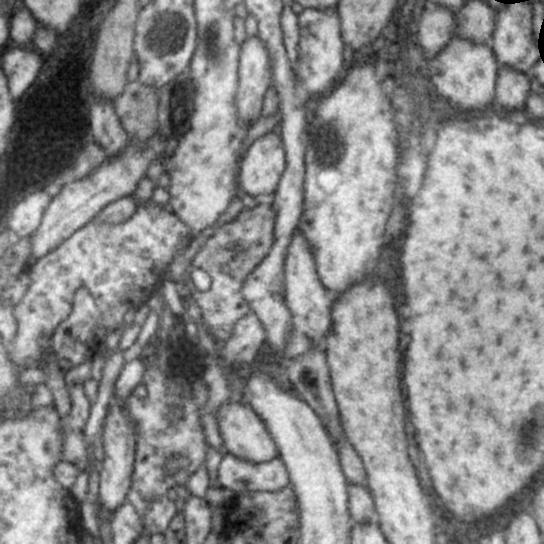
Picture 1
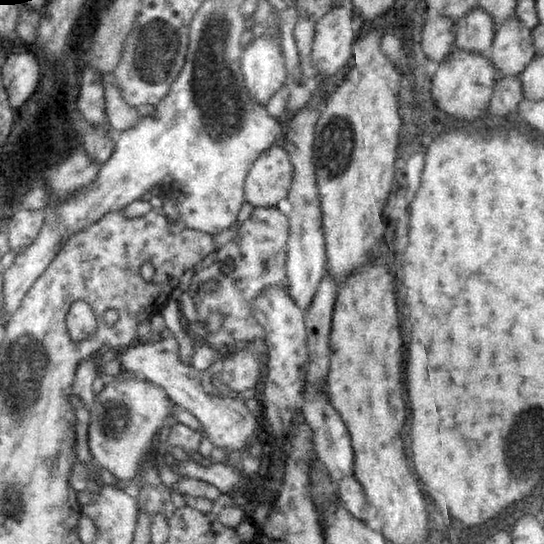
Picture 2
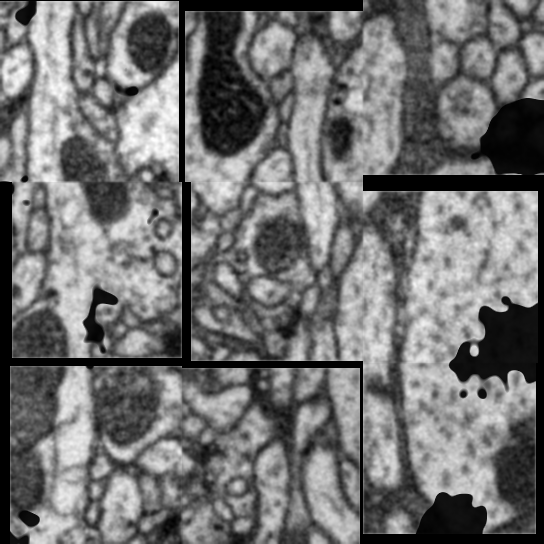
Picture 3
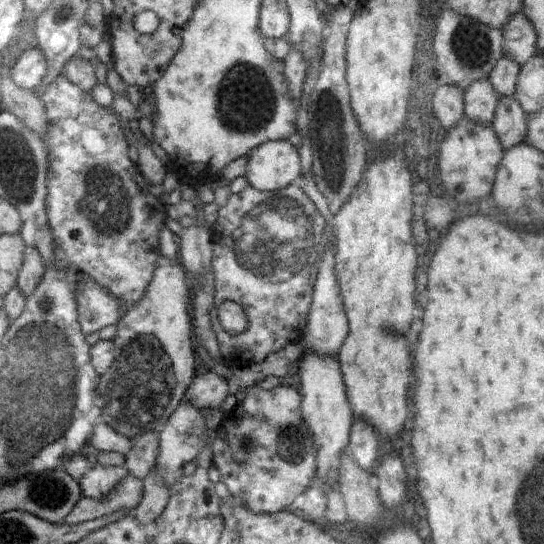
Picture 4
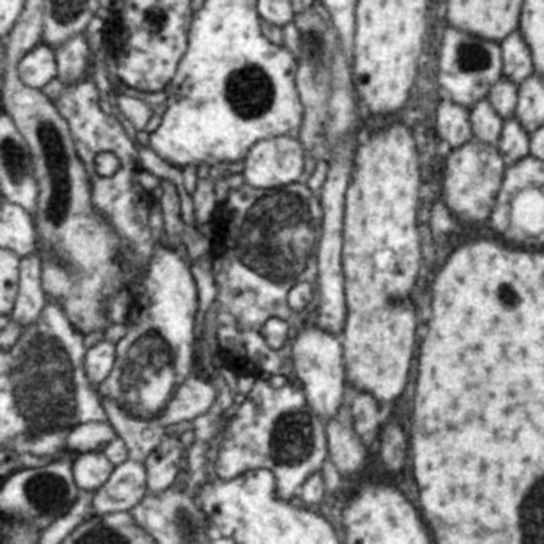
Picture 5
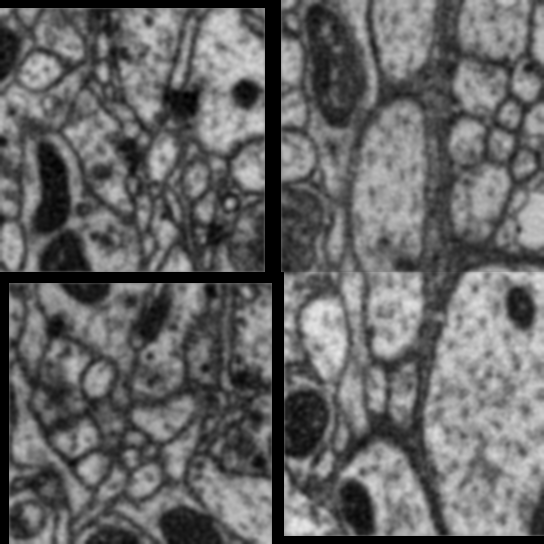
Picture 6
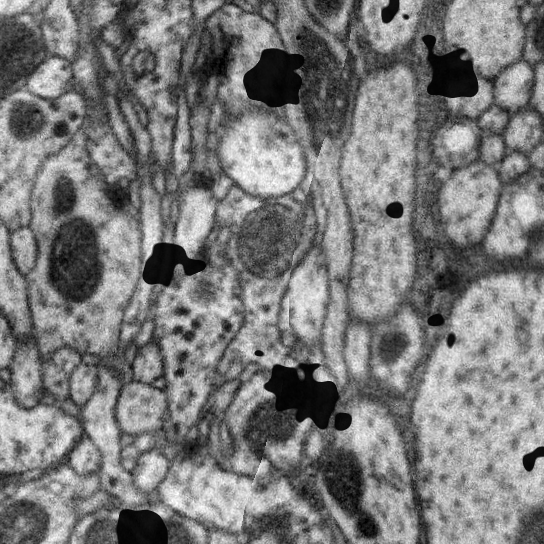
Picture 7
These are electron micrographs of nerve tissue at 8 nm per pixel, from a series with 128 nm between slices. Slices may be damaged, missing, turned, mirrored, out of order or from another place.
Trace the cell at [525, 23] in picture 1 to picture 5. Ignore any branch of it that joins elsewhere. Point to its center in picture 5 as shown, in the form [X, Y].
[514, 146]

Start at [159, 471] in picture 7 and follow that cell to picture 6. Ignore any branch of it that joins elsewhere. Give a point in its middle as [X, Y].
[144, 482]

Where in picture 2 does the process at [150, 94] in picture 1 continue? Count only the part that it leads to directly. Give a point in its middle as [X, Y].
[121, 116]

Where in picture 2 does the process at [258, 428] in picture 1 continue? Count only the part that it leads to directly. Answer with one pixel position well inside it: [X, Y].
[230, 425]

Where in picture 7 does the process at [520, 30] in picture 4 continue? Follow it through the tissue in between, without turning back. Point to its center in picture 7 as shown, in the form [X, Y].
[513, 88]

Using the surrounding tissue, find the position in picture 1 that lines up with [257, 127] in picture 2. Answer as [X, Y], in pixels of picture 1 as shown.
[255, 110]

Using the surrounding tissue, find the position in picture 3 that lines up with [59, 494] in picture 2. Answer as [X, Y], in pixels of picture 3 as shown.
[67, 487]

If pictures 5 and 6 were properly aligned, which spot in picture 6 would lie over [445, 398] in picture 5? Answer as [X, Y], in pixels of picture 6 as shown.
[457, 390]

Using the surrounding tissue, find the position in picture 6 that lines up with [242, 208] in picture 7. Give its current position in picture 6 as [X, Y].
[240, 204]

